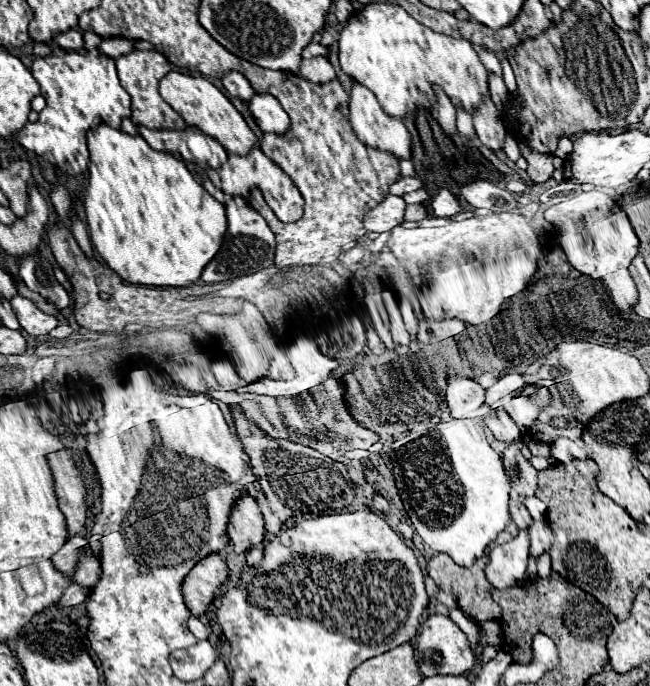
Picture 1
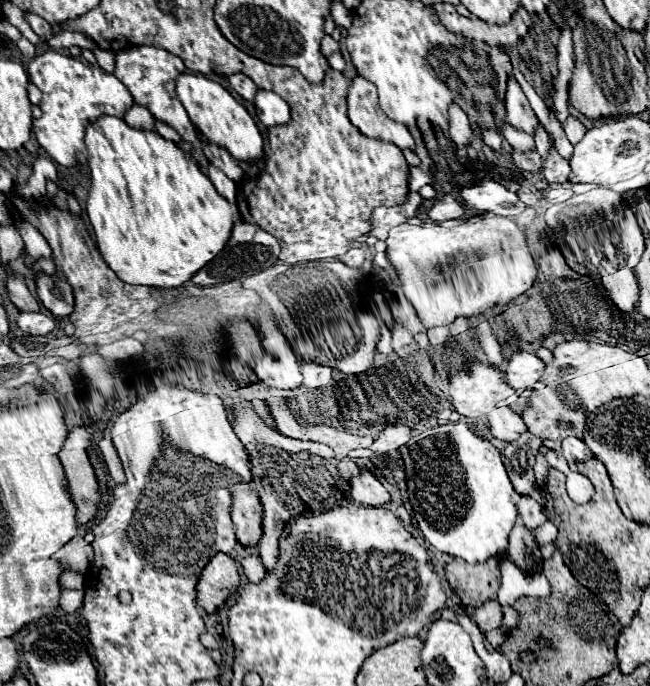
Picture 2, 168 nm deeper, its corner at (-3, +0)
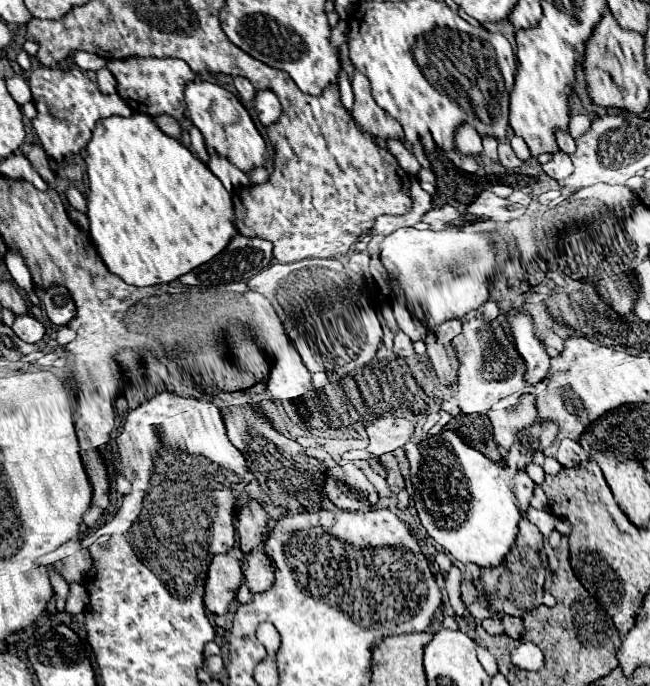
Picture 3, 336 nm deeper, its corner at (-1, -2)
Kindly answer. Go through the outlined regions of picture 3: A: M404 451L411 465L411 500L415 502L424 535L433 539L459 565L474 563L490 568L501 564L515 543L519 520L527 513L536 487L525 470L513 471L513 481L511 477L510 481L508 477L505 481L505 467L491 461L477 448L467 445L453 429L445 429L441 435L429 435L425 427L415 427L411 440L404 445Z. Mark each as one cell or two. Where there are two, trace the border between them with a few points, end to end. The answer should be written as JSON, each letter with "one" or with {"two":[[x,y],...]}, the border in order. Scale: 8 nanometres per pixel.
{"A":{"two":[[510,481],[517,507],[522,514]]}}

